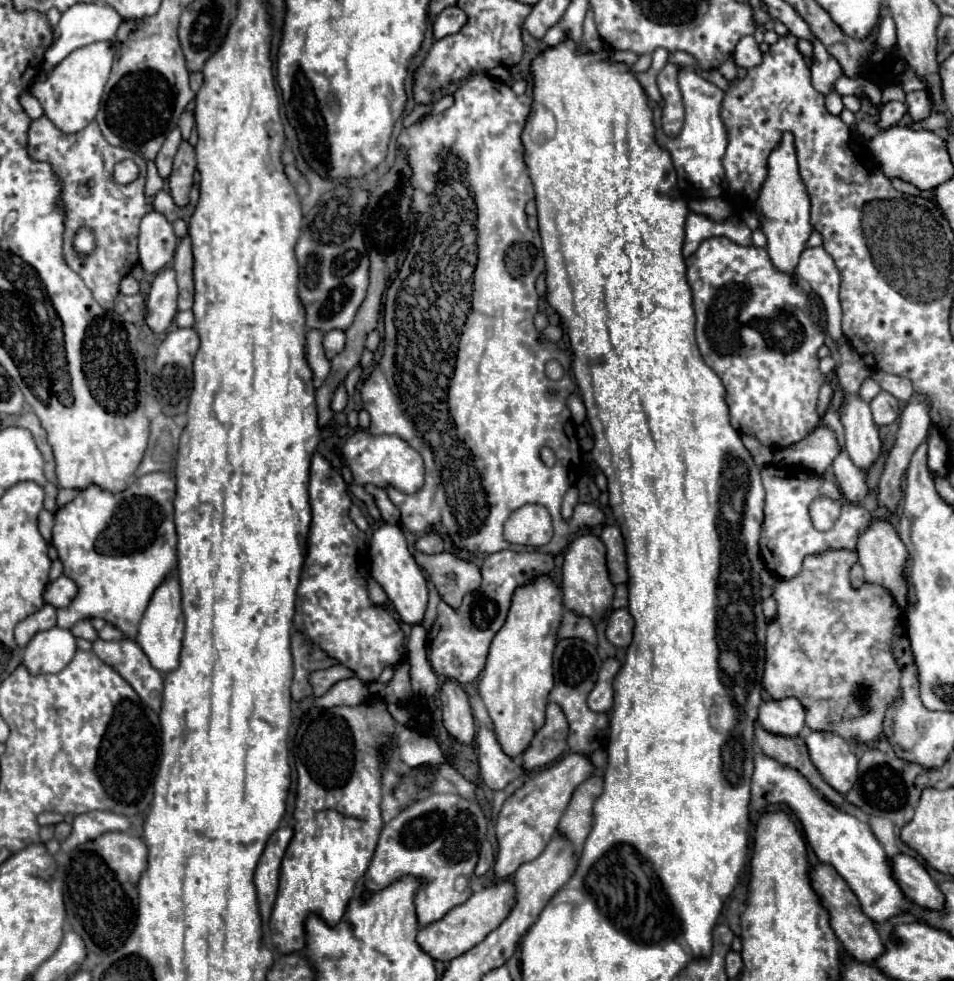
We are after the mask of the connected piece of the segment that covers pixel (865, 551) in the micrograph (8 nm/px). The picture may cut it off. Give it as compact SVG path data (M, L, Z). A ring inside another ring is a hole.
M874 518L868 524L868 528L860 534L858 544L856 544L856 554L858 554L858 562L864 568L866 580L888 586L888 590L892 592L896 604L900 608L904 608L906 590L904 590L904 578L902 578L902 564L904 564L904 558L908 556L908 550L904 546L904 542L900 540L898 532L894 530L892 522L888 522L886 518Z

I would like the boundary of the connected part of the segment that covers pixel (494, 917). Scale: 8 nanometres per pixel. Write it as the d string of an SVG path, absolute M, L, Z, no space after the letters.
M498 882L492 888L484 888L480 892L474 892L464 904L452 908L440 922L432 922L424 926L418 932L418 944L422 950L426 950L434 960L440 962L450 962L456 956L464 954L472 946L476 946L480 940L488 936L508 914L508 910L514 904L514 886L510 882Z

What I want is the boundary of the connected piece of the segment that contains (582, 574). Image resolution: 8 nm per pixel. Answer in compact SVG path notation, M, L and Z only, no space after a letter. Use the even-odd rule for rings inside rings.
M582 534L574 538L564 552L564 564L562 564L562 592L566 608L580 616L588 616L590 620L596 620L610 608L612 590L614 584L608 578L604 542L596 534Z

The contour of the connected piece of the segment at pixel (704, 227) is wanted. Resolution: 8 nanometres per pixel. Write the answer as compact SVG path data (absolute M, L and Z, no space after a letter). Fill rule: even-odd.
M686 224L686 242L700 244L712 236L722 236L722 228L718 224Z

